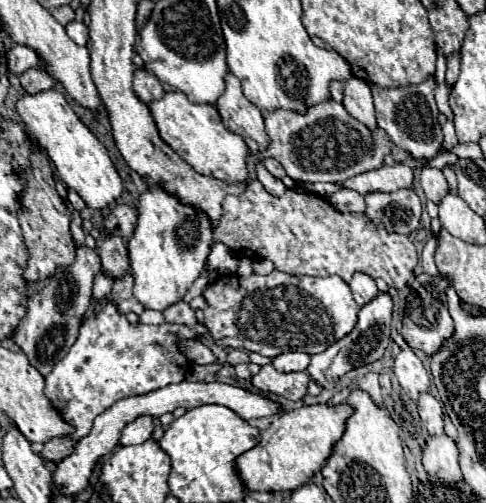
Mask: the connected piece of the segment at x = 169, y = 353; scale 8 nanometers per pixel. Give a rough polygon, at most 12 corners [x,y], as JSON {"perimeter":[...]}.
{"perimeter":[[112,300],[80,324],[44,394],[74,428],[118,400],[186,380],[180,342],[208,334],[134,326]]}

